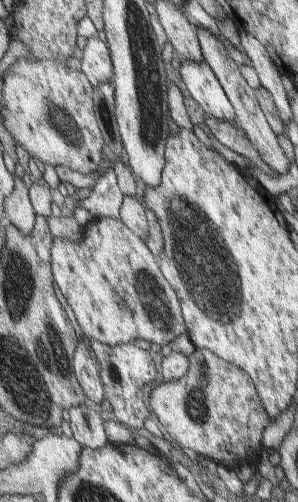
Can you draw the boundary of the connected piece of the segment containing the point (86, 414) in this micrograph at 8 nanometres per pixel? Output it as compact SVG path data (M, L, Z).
M78 403L70 409L70 425L73 436L82 445L82 448L104 448L108 443L104 422L106 415L94 411L92 407Z

